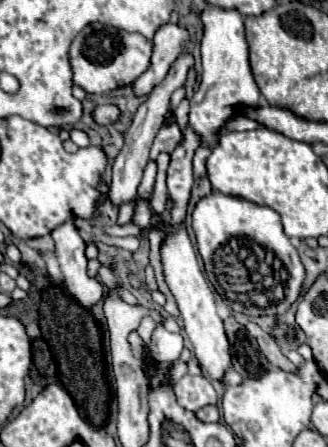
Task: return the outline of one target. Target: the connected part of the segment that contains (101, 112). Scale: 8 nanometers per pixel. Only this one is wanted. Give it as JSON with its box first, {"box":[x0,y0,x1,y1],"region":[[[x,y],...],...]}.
{"box":[94,104,120,124],"region":[[[102,104],[94,110],[94,120],[98,124],[114,124],[120,120],[120,110],[114,104]]]}

